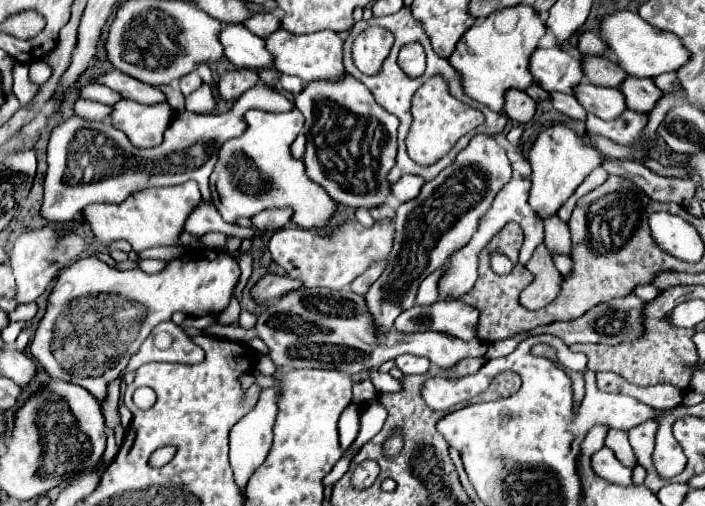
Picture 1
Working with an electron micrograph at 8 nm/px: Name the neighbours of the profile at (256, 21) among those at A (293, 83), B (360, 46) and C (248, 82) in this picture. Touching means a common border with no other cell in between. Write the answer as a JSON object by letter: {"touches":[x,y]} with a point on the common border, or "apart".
{"A":"apart","B":"apart","C":"apart"}

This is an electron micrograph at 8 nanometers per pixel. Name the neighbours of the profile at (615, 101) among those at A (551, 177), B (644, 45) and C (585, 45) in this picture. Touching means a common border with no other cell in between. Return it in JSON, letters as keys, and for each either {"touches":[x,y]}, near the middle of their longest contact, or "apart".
{"A":"apart","B":"apart","C":"apart"}

